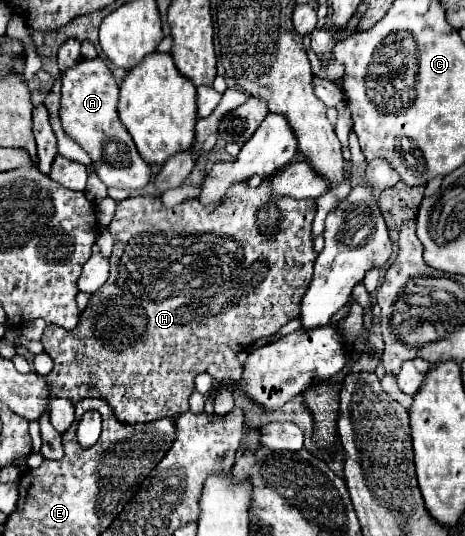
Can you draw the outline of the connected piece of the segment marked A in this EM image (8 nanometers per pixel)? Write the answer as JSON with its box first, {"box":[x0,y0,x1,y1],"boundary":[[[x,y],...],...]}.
{"box":[60,57,152,189],"boundary":[[[96,57],[90,61],[80,61],[76,67],[68,69],[62,77],[62,105],[60,119],[68,137],[82,145],[94,161],[94,169],[106,187],[126,187],[142,189],[152,179],[152,167],[138,155],[134,141],[118,119],[118,85],[110,73],[104,59]]]}

